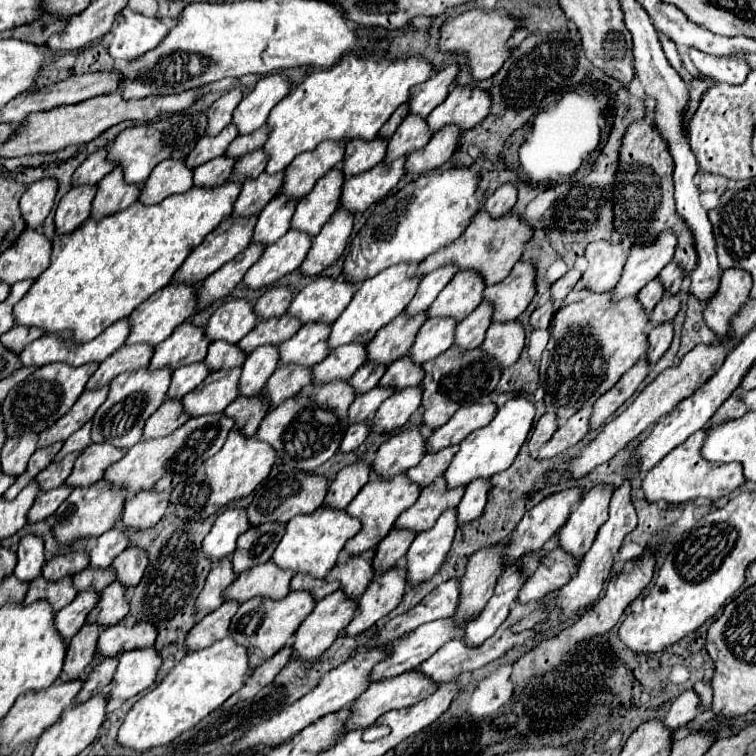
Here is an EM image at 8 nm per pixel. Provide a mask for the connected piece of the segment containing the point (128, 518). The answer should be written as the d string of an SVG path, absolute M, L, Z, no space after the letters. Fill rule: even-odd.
M139 493L125 501L121 523L127 529L151 529L163 517L169 497L163 493Z

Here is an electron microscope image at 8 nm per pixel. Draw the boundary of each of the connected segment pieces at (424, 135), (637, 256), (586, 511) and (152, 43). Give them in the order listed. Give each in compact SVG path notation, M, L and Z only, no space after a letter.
M407 115L403 123L397 127L395 135L389 139L387 155L383 163L391 163L399 157L407 157L415 149L423 149L423 145L427 145L429 139L431 139L431 131L427 129L425 119Z
M671 231L661 233L653 245L633 247L619 283L611 289L611 299L621 301L623 297L637 295L639 289L655 279L659 271L673 259L673 253L675 235Z
M599 483L587 491L577 507L571 511L565 525L559 529L561 547L575 557L583 557L593 545L599 527L607 521L609 501L615 487L609 483Z
M125 7L121 11L119 23L113 25L111 33L113 39L107 47L109 55L113 59L135 61L137 57L143 57L147 51L155 49L163 37L167 37L169 27L157 17L145 17Z

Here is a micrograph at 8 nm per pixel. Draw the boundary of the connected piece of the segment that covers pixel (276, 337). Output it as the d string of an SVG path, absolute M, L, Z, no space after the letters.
M275 317L275 319L267 319L267 321L259 321L257 327L253 327L239 343L237 347L249 355L253 349L261 347L261 345L279 345L283 341L287 341L289 337L295 335L295 331L299 331L299 321L295 317Z

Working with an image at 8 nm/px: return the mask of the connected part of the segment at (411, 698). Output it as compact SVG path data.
M407 671L407 673L401 673L397 677L391 677L387 681L377 681L377 683L371 683L369 689L351 705L351 711L353 711L353 717L347 725L347 731L349 729L359 729L359 727L365 727L365 741L375 741L383 735L383 729L375 727L375 721L379 715L383 715L385 711L389 709L401 709L401 707L411 707L419 701L423 701L423 697L429 697L431 693L435 693L437 685L435 681L431 681L431 677L423 677L423 673L419 671Z

